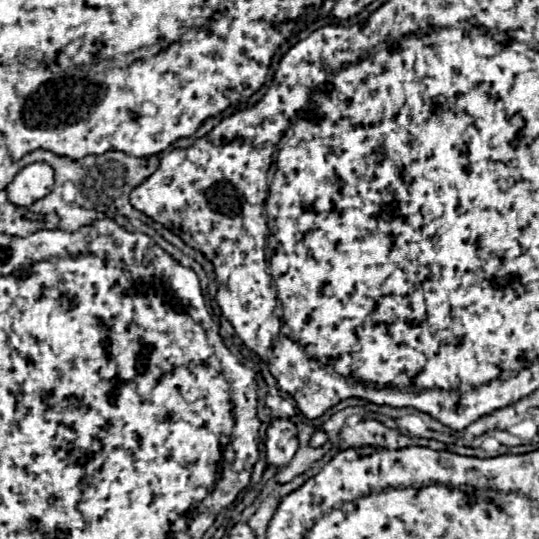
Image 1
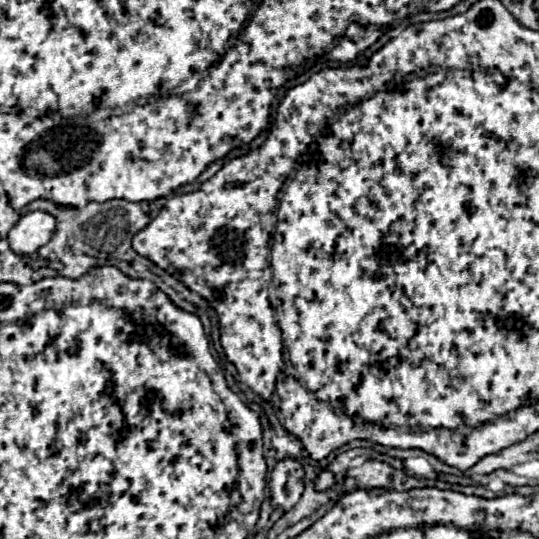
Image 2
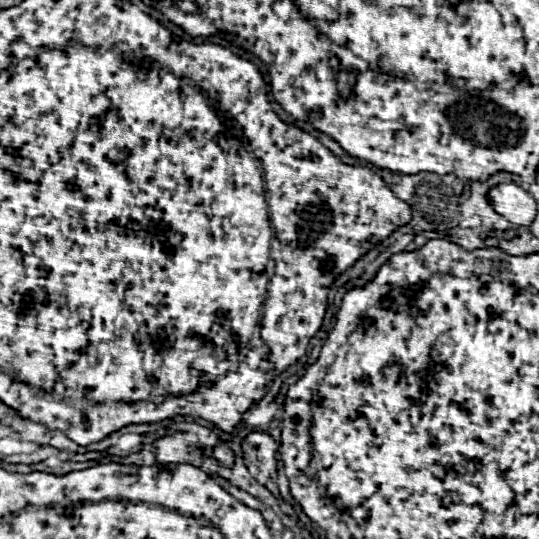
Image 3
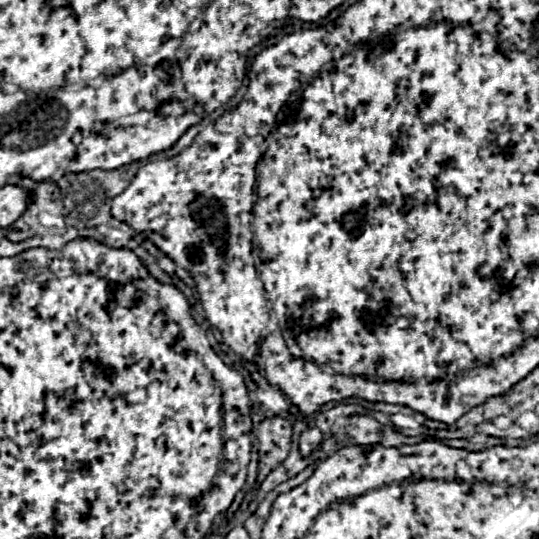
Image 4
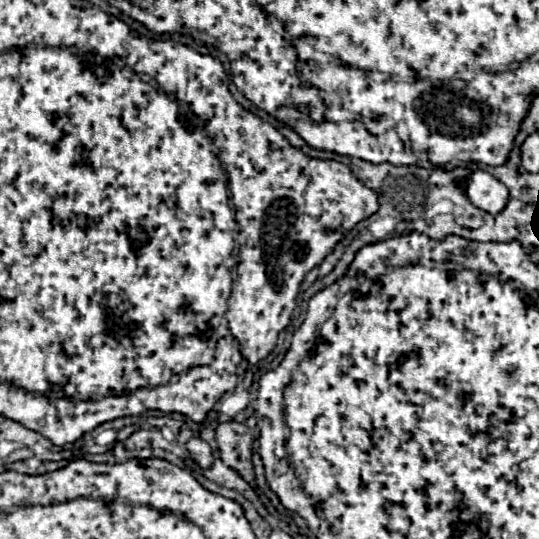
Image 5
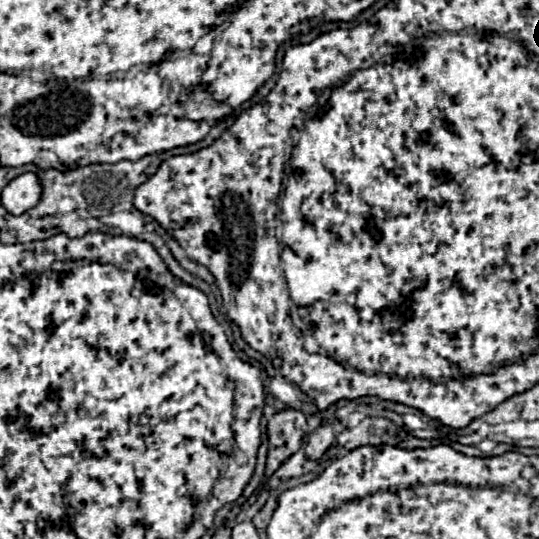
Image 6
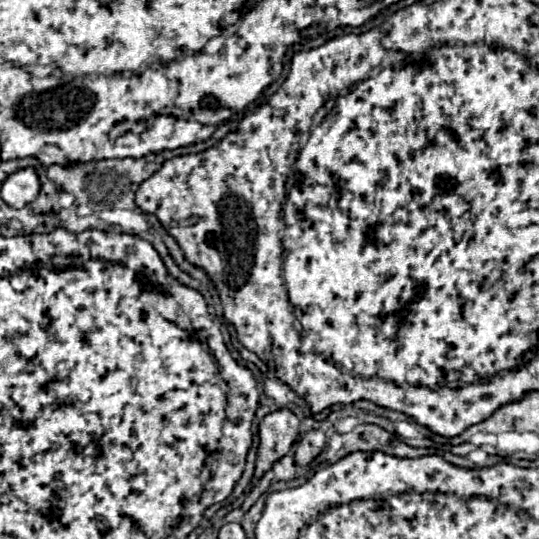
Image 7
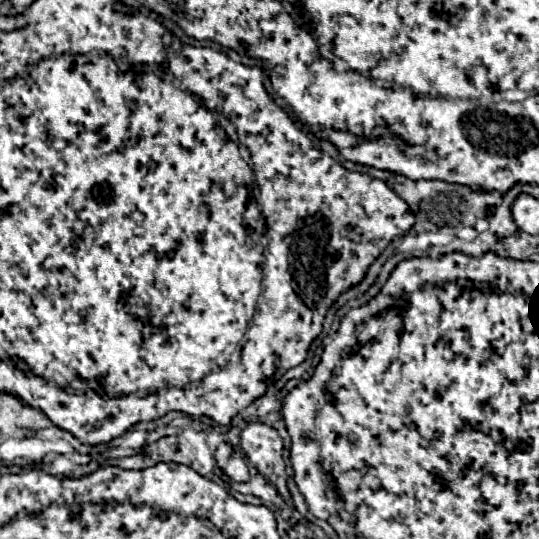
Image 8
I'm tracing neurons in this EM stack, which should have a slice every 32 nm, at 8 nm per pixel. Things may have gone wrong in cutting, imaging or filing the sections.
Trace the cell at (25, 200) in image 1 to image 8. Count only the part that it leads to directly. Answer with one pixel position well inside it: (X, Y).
(532, 217)

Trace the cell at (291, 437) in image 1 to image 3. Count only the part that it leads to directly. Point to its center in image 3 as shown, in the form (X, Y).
(259, 451)

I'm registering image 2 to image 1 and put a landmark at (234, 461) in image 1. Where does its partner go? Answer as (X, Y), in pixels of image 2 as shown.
(241, 504)

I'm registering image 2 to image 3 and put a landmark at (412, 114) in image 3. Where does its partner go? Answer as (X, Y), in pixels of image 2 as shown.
(129, 143)

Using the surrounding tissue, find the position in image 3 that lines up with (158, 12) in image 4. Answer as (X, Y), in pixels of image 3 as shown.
(353, 20)

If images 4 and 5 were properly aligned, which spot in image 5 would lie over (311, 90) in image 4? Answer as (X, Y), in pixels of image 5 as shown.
(167, 101)

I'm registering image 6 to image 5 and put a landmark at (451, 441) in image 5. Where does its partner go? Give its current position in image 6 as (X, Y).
(69, 439)

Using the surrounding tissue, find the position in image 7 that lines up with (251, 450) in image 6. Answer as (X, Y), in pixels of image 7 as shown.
(243, 451)

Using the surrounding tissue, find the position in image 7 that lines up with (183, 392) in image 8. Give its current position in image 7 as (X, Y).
(359, 380)

